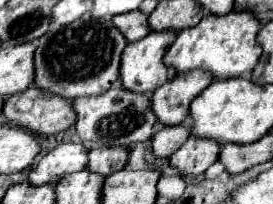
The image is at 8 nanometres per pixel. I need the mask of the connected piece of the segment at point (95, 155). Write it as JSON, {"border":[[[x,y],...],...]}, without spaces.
{"border":[[[110,146],[110,148],[98,148],[88,152],[88,168],[90,172],[96,172],[100,176],[110,176],[124,168],[128,160],[128,152],[122,146]]]}

